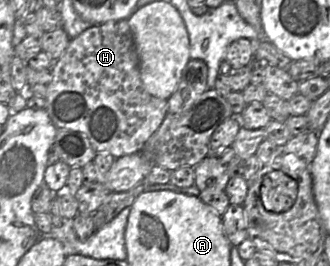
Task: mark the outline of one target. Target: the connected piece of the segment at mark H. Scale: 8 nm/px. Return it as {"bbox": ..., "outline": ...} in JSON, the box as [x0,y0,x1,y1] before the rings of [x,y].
{"bbox":[45,19,168,158],"outline":[[[127,19],[92,25],[71,39],[65,52],[54,62],[51,72],[52,80],[45,96],[45,109],[51,121],[57,129],[85,135],[97,153],[109,153],[114,158],[139,153],[168,113],[167,100],[154,97],[144,89]]]}

